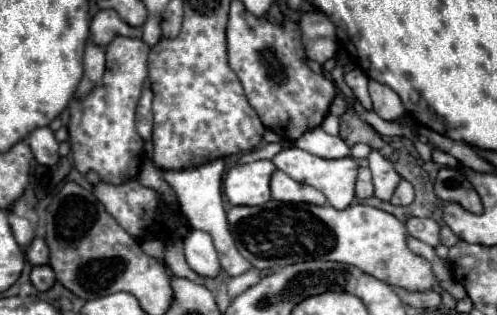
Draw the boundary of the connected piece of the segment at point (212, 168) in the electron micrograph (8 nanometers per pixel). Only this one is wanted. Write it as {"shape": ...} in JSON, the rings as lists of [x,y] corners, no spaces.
{"shape":[[[216,159],[216,161],[210,161],[210,163],[200,165],[200,167],[194,167],[194,169],[162,171],[162,173],[164,173],[162,179],[174,189],[176,199],[178,199],[178,205],[180,205],[180,211],[186,215],[186,219],[190,221],[190,225],[194,229],[200,229],[200,231],[210,233],[210,237],[214,239],[214,247],[218,251],[222,269],[230,277],[236,277],[236,275],[246,273],[252,265],[236,251],[234,239],[232,239],[230,229],[228,229],[224,203],[222,203],[222,173],[224,173],[224,161],[222,159]]]}

